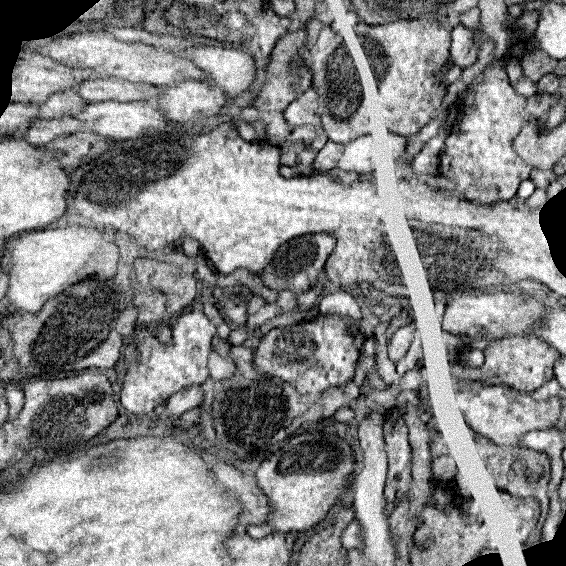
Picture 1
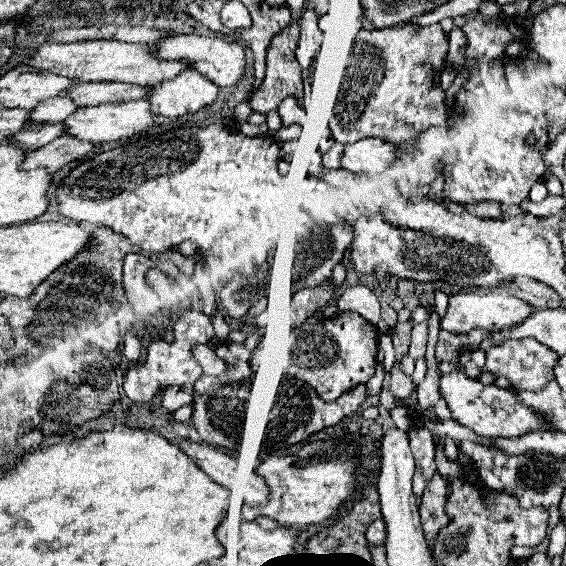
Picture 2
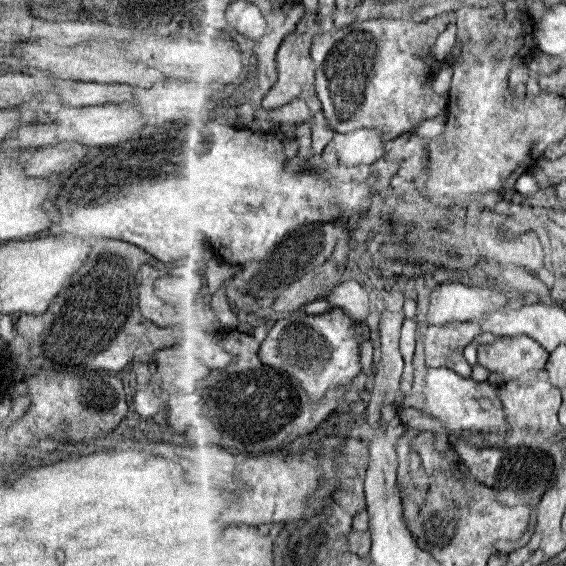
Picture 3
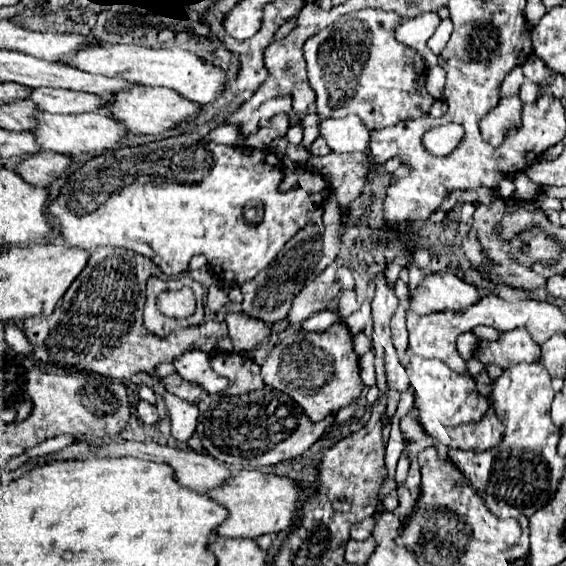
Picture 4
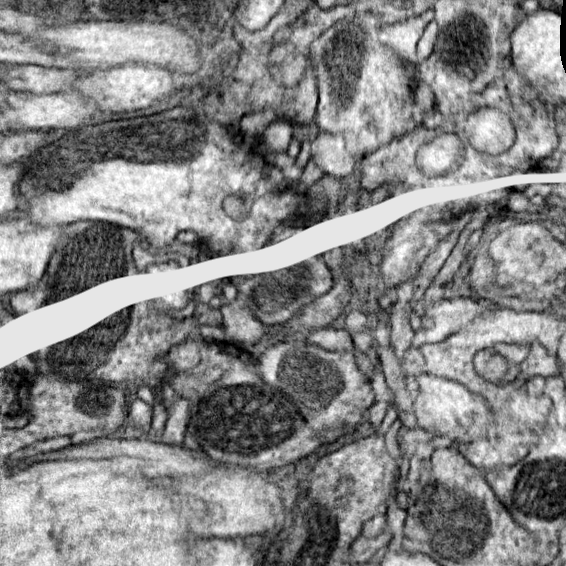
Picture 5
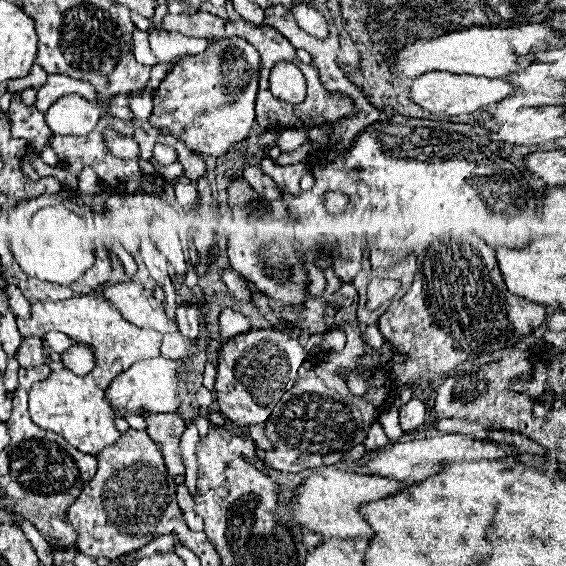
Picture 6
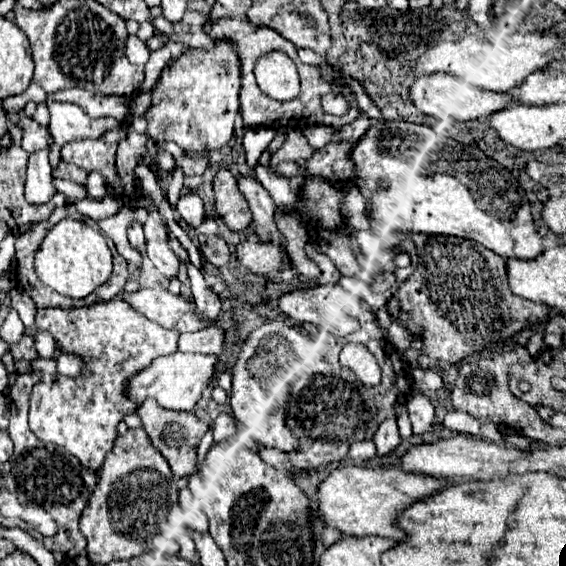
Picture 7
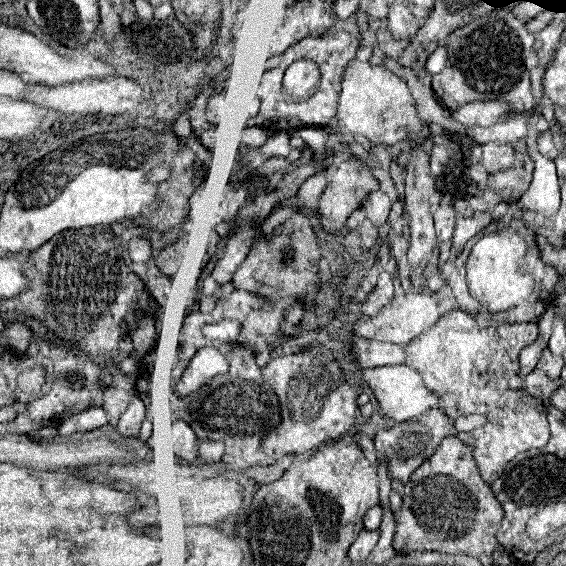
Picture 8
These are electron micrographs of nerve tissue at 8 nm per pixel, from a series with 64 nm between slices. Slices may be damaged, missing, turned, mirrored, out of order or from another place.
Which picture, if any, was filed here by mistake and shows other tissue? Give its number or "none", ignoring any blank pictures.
none

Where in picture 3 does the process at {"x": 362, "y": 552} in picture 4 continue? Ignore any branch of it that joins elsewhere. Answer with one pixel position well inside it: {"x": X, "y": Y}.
{"x": 361, "y": 543}

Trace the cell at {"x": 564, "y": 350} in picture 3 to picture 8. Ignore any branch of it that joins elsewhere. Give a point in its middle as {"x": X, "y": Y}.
{"x": 559, "y": 342}

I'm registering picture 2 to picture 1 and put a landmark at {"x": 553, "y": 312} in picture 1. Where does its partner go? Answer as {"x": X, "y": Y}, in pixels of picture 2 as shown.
{"x": 556, "y": 314}

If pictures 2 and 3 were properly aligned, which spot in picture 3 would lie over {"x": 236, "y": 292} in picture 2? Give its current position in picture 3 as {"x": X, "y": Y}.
{"x": 242, "y": 285}

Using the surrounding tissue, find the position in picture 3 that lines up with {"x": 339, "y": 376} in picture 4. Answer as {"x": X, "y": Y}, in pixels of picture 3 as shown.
{"x": 337, "y": 364}

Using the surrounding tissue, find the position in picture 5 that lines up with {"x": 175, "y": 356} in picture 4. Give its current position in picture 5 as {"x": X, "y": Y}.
{"x": 171, "y": 348}

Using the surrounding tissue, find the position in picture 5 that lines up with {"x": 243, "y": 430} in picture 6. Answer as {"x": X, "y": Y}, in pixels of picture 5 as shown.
{"x": 330, "y": 444}

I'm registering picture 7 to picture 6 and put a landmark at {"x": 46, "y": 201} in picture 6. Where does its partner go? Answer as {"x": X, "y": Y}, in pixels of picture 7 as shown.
{"x": 55, "y": 212}

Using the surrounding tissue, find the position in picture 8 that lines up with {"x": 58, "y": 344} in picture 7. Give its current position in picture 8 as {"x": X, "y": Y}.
{"x": 514, "y": 360}

